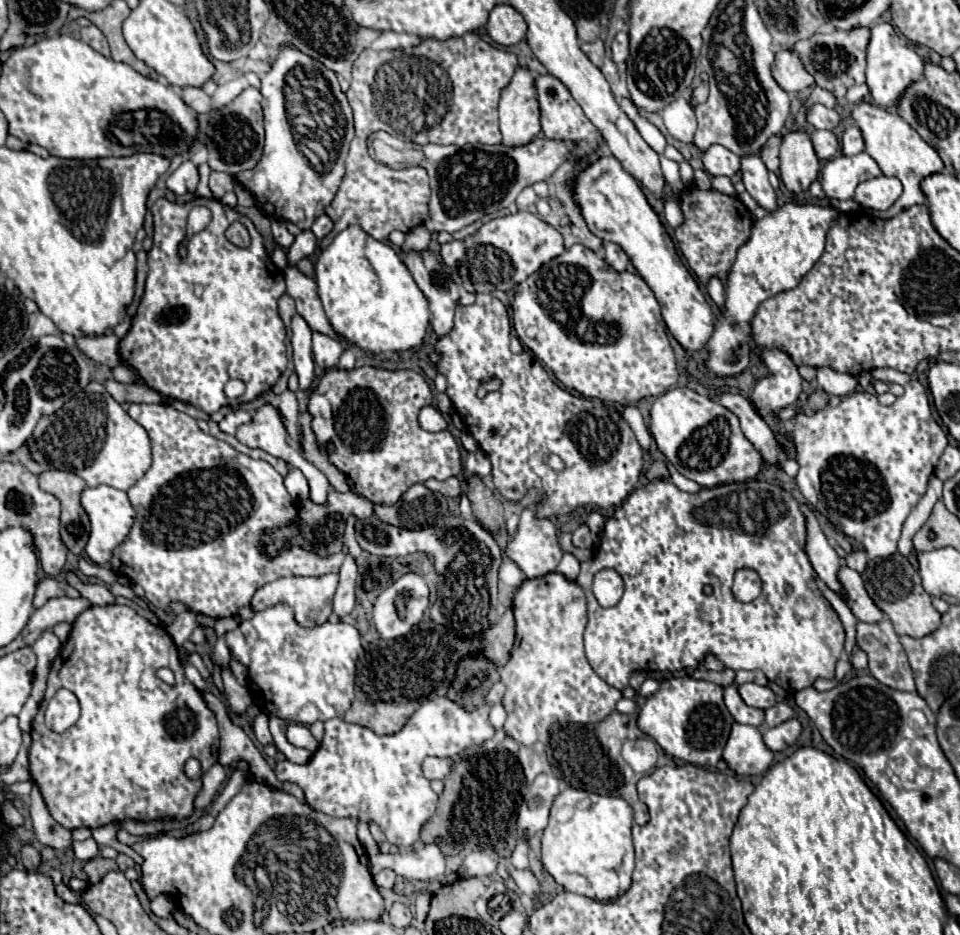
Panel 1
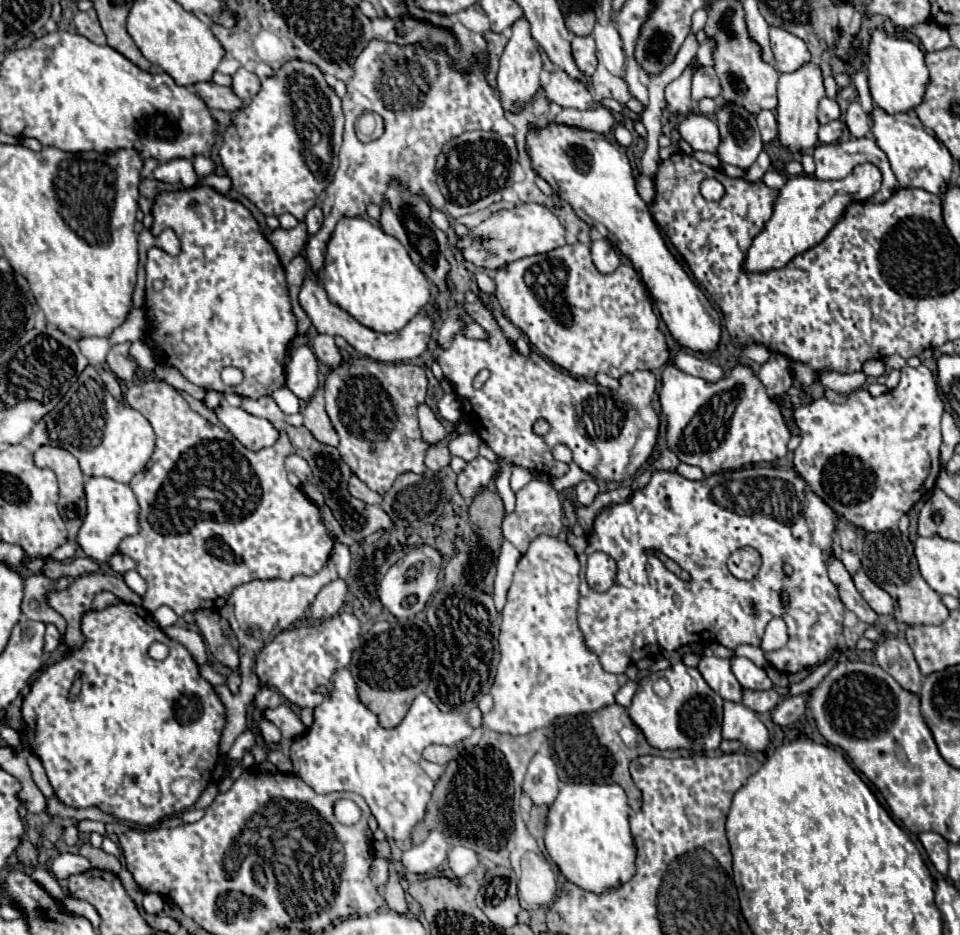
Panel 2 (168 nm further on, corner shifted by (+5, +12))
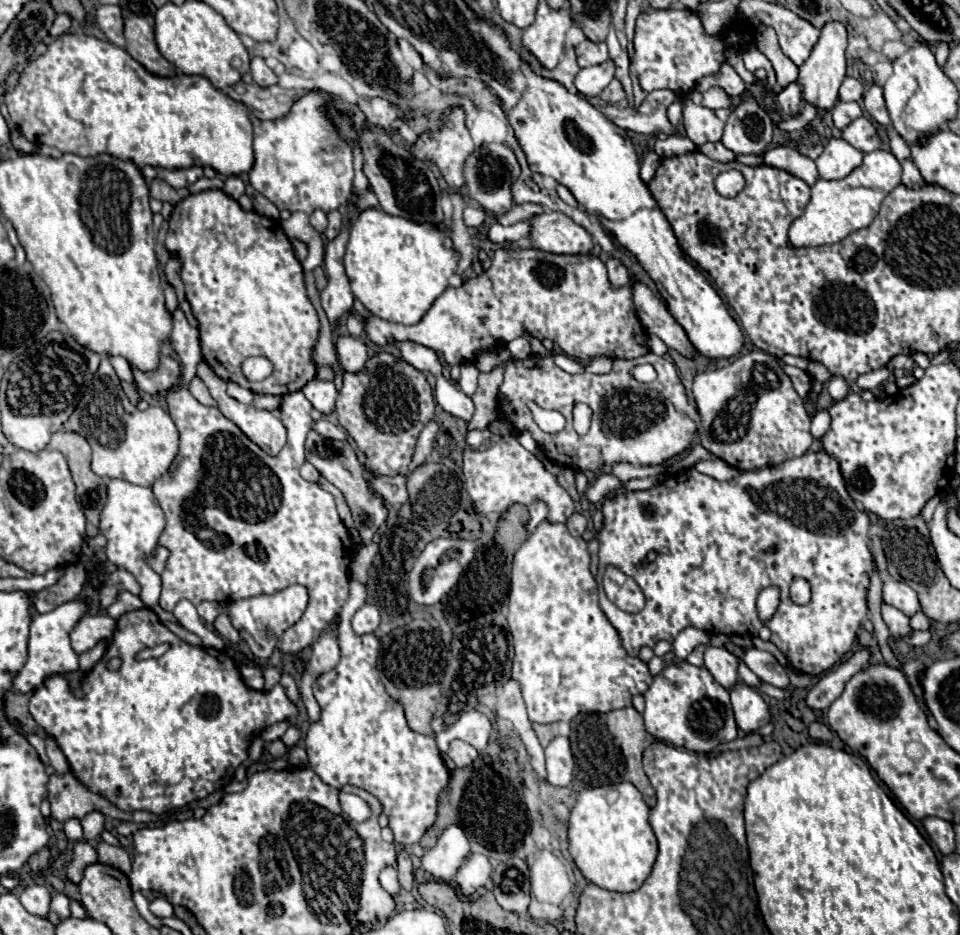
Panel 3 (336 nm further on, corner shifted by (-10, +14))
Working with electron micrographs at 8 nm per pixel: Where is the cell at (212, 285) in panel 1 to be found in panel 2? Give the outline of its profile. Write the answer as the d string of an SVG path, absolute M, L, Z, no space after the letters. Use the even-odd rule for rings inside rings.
M193 186L179 192L161 192L153 202L153 236L165 228L173 228L181 240L181 254L169 256L159 248L147 252L147 286L145 286L145 314L147 334L143 340L153 346L159 362L177 368L189 382L203 390L235 392L247 398L261 398L285 384L283 358L287 344L295 338L295 316L287 296L285 272L277 252L259 230L253 214L237 200L231 200L209 186ZM225 366L239 368L243 382L239 386L225 386L219 372Z

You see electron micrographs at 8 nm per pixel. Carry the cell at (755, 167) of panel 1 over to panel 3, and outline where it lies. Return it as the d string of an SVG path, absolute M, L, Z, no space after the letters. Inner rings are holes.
M748 96L730 114L720 142L734 154L762 154L772 142L772 132L772 118Z

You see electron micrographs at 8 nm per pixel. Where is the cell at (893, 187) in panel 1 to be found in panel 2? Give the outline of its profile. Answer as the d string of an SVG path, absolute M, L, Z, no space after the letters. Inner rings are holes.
M867 162L855 166L853 172L843 180L817 180L809 176L787 180L773 202L771 218L765 222L763 230L753 238L753 244L747 250L743 270L753 274L779 270L785 268L795 256L817 246L843 216L845 206L855 200L851 194L857 194L859 188L863 188L863 196L873 196L875 192L879 192L881 170Z

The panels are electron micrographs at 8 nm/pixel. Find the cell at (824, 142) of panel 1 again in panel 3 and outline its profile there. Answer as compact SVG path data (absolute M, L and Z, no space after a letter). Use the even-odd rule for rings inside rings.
M864 116L854 120L846 130L842 130L842 138L848 140L860 152L872 152L882 146L876 126Z

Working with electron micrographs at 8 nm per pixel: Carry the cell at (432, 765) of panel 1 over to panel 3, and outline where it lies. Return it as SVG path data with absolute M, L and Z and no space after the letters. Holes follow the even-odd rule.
M452 740L450 742L450 750L448 750L448 756L454 760L454 764L458 768L466 768L466 766L472 766L472 762L476 760L478 756L478 750L462 740Z

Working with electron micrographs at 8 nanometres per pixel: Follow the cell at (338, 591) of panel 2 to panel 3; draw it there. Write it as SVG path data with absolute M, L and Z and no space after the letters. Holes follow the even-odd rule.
M328 628L320 640L312 646L312 658L304 668L302 680L300 680L300 694L304 700L304 706L308 710L310 722L320 720L320 706L312 694L312 684L316 682L318 676L324 672L330 672L340 660L340 650L338 650L338 636L332 628Z

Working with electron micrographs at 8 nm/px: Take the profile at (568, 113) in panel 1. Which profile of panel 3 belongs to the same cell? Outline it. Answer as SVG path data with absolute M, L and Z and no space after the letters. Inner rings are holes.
M606 60L592 68L580 70L574 84L576 84L578 92L584 96L598 96L614 78L614 70L616 70L616 64L612 60Z

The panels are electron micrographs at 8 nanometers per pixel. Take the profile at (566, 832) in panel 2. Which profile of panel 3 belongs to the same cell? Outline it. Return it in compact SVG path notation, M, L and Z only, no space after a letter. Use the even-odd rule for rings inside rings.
M630 782L580 792L570 816L568 840L580 872L592 884L614 892L636 892L652 872L658 856L658 842L648 824L648 806Z

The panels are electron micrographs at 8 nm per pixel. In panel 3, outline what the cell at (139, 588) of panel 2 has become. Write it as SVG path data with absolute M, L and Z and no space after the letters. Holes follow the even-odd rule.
M110 480L108 482L108 502L100 514L100 532L106 536L106 556L118 568L124 568L136 576L142 586L140 600L154 608L160 598L160 576L148 566L146 558L154 556L158 548L158 538L166 526L164 512L150 488L130 484L126 480Z

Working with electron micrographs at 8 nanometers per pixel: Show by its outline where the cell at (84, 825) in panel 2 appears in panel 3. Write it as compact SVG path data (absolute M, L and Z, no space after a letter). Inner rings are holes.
M90 812L80 824L84 830L84 840L94 840L104 830L104 816L100 812Z

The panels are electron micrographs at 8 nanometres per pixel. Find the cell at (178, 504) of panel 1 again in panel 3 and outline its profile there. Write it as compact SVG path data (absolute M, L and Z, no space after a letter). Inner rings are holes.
M176 308L174 312L172 346L184 348L178 352L182 362L182 382L178 388L172 388L166 394L168 412L180 432L180 452L176 456L174 470L152 486L154 496L158 498L166 514L166 528L160 536L160 546L166 546L170 550L166 570L162 572L162 594L158 604L164 610L172 612L174 606L184 598L192 604L200 604L204 600L234 602L258 594L280 592L282 588L286 588L286 584L302 584L308 588L308 606L300 622L286 630L278 644L278 650L282 654L298 656L304 648L312 646L326 628L334 626L334 618L348 598L348 566L356 552L356 546L338 516L332 494L322 490L314 482L306 482L298 472L304 464L304 440L312 426L312 404L306 400L302 390L284 396L280 412L282 416L286 416L288 444L278 456L272 458L264 454L252 440L248 440L248 436L244 436L236 424L224 418L218 408L202 406L190 394L188 384L196 376L196 366L202 358L202 352L198 328L188 324L180 308Z

